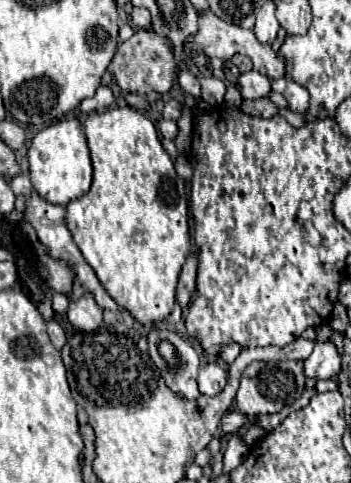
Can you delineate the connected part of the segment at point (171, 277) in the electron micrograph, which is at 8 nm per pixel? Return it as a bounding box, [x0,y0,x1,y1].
[66,105,192,327]

